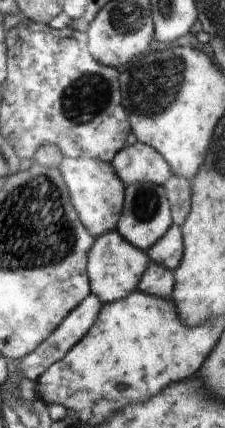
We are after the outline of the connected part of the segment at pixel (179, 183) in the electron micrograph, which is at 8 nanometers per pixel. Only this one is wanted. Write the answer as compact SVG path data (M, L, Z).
M171 175L162 186L171 206L173 224L182 227L191 209L191 186L185 178L176 175Z

